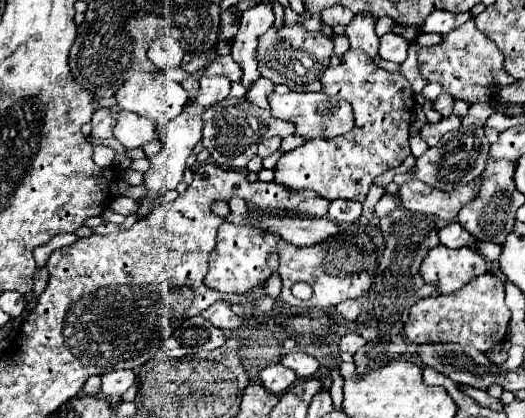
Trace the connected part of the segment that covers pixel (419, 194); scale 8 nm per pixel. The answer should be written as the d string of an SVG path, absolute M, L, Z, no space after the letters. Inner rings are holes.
M412 179L412 181L402 183L398 187L398 193L400 193L400 205L404 209L436 215L440 219L452 221L456 219L460 207L468 203L468 199L472 199L472 187L476 187L476 183L468 183L460 189L444 193L444 191L428 187L426 183L418 179Z

